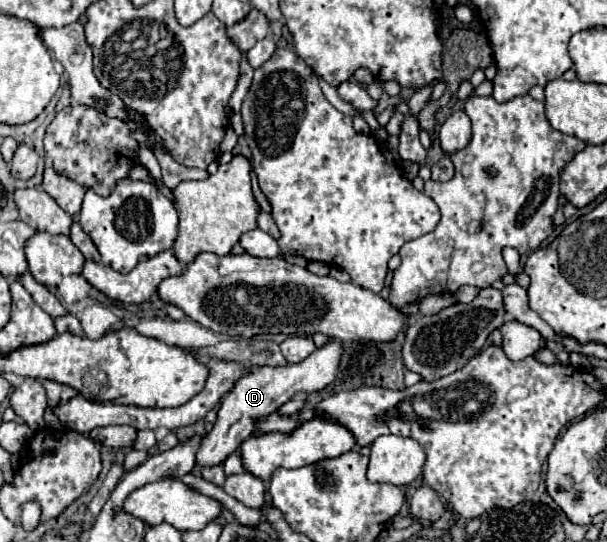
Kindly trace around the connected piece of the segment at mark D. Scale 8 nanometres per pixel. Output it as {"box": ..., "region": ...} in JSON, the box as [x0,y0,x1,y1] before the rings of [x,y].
{"box":[197,341,347,467],"region":[[[331,341],[325,347],[317,349],[313,355],[309,355],[305,361],[285,367],[253,367],[249,375],[239,379],[239,383],[233,387],[233,391],[223,399],[221,409],[217,413],[217,421],[213,429],[203,437],[203,443],[197,451],[197,463],[203,467],[219,465],[223,463],[237,447],[243,443],[243,439],[249,439],[255,431],[257,419],[265,419],[273,411],[277,411],[283,403],[287,403],[297,393],[313,393],[323,387],[327,387],[337,373],[337,365],[341,359],[341,353],[347,349],[347,345],[339,341]]]}

